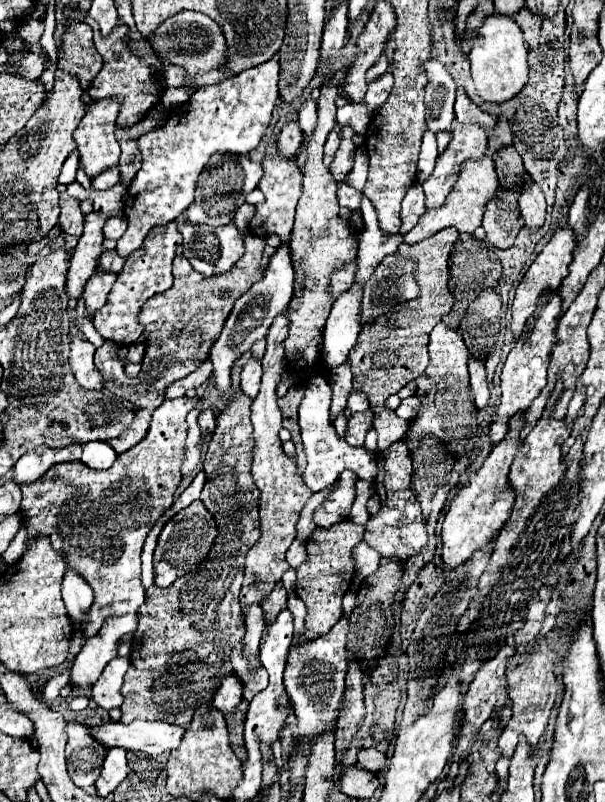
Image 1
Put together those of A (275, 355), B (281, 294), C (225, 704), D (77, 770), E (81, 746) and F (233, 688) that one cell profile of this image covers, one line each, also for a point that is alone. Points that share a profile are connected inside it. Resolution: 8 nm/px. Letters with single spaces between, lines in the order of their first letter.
A
B
C F
D E

